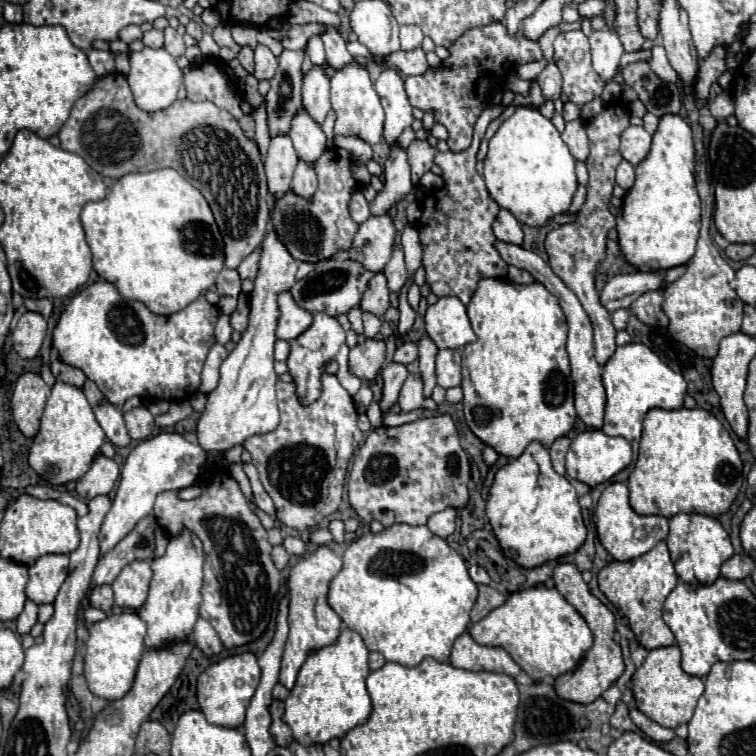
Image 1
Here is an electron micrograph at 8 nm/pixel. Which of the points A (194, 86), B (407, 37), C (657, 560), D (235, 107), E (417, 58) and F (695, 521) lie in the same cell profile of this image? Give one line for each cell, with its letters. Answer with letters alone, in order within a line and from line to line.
A D
B
C
E
F

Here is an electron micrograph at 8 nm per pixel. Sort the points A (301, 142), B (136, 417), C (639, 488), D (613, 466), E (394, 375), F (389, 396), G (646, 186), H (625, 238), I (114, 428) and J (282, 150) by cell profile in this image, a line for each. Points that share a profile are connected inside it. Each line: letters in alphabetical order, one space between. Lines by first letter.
A
B
C
D
E F
G H
I
J

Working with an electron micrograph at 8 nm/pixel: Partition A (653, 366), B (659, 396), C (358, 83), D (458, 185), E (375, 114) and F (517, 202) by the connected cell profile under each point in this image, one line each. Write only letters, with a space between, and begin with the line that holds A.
A B
C E
D
F

